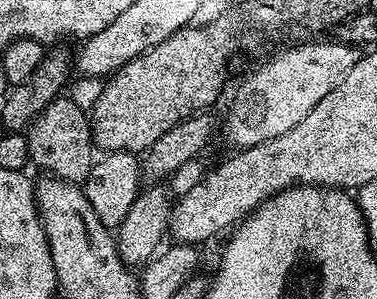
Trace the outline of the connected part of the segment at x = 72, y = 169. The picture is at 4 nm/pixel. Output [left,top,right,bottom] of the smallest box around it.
[27,96,95,183]

